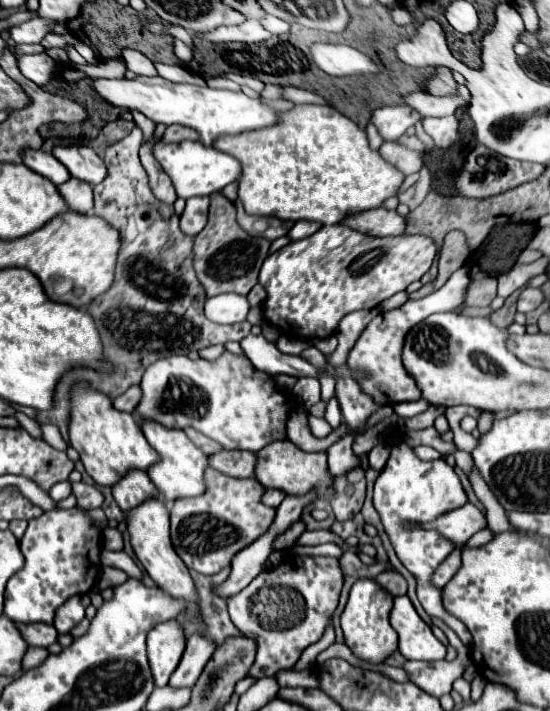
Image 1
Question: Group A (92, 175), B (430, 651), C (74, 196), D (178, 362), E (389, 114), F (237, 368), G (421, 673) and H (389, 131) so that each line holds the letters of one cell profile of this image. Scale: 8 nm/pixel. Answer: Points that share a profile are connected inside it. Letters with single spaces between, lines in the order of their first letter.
A
B
C
D F
E H
G

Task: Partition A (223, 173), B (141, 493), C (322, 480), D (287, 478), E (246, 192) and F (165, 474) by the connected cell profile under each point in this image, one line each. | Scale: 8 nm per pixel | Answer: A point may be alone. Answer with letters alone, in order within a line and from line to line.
A
B
C D
E
F

